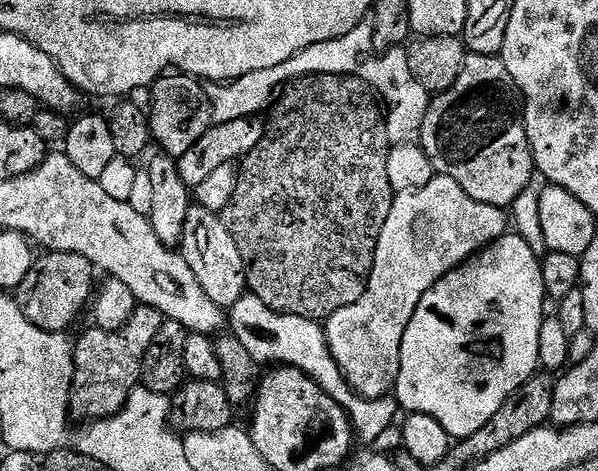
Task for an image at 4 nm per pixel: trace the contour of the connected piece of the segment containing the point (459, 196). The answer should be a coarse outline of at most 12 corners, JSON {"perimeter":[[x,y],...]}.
{"perimeter":[[448,175],[396,194],[365,293],[325,323],[390,396],[425,293],[508,231]]}

